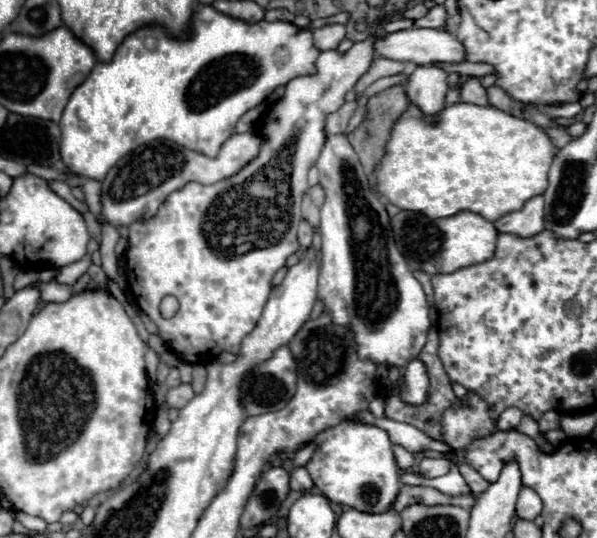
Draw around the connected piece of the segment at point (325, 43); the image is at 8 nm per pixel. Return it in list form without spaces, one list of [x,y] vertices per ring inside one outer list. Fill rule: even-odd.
[[[327,24],[317,30],[313,30],[315,46],[319,50],[335,50],[339,42],[345,38],[345,26],[343,24]]]

